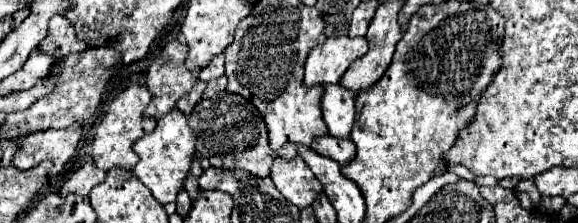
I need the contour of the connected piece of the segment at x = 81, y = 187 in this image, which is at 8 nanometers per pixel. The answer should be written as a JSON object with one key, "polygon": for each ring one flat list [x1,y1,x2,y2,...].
{"polygon":[[85,162,79,170,71,172,71,176,65,180,61,194,67,196,69,192,75,192,79,196,87,196,89,190,105,180,105,170,97,168,95,162]]}

